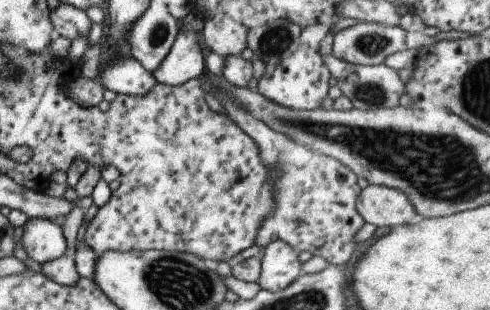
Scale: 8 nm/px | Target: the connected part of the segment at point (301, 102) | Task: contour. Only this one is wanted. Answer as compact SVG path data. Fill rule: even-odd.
M303 42L291 57L286 56L278 64L269 64L265 67L262 76L258 79L257 91L283 107L312 110L321 107L323 100L329 94L332 83L332 76L320 52Z

